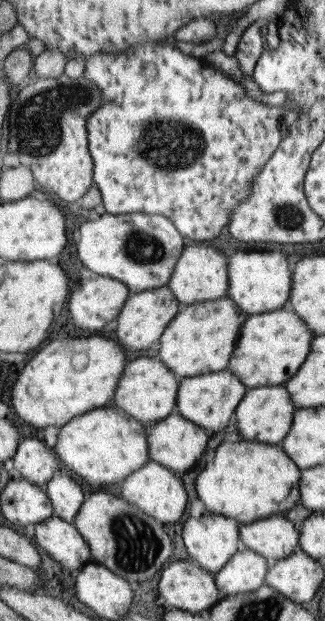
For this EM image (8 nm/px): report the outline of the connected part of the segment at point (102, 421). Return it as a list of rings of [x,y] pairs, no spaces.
[[[112,404],[95,408],[87,415],[81,415],[79,419],[73,418],[60,429],[57,444],[54,447],[55,455],[62,460],[67,472],[71,469],[73,476],[86,485],[114,485],[124,481],[135,471],[141,470],[149,461],[150,453],[147,453],[145,427],[138,419]]]

